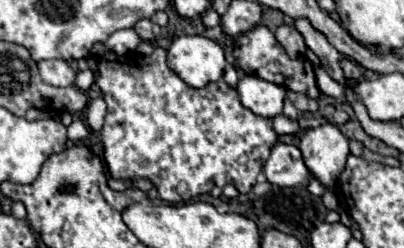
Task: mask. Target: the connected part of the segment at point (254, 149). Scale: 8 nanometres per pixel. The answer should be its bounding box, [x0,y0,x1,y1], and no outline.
[94,48,278,204]

